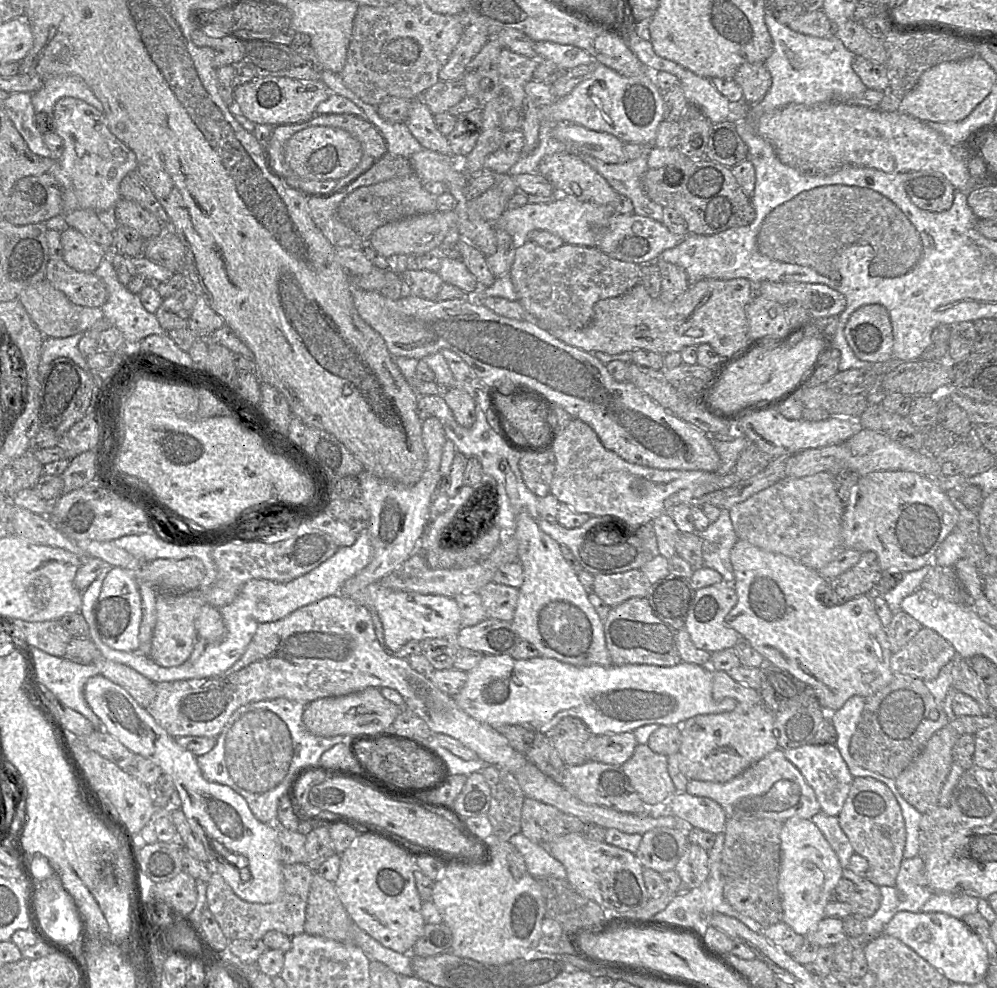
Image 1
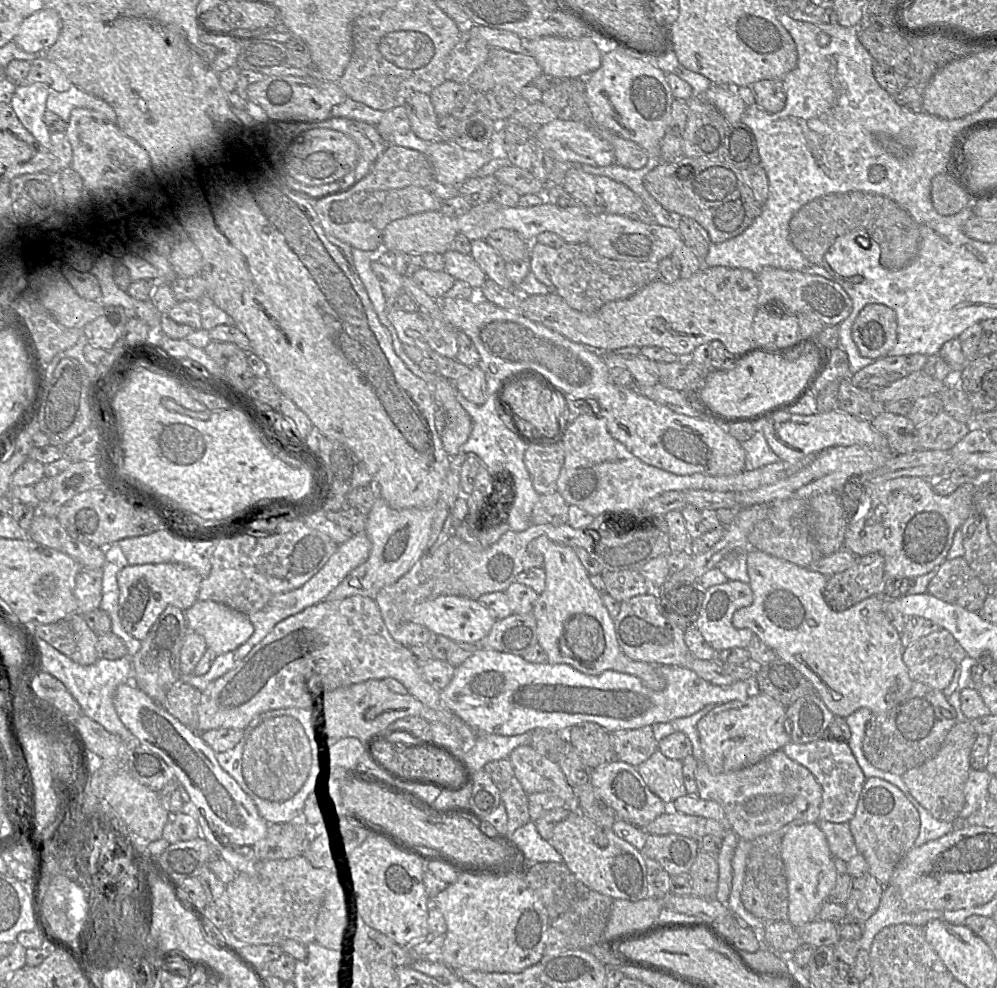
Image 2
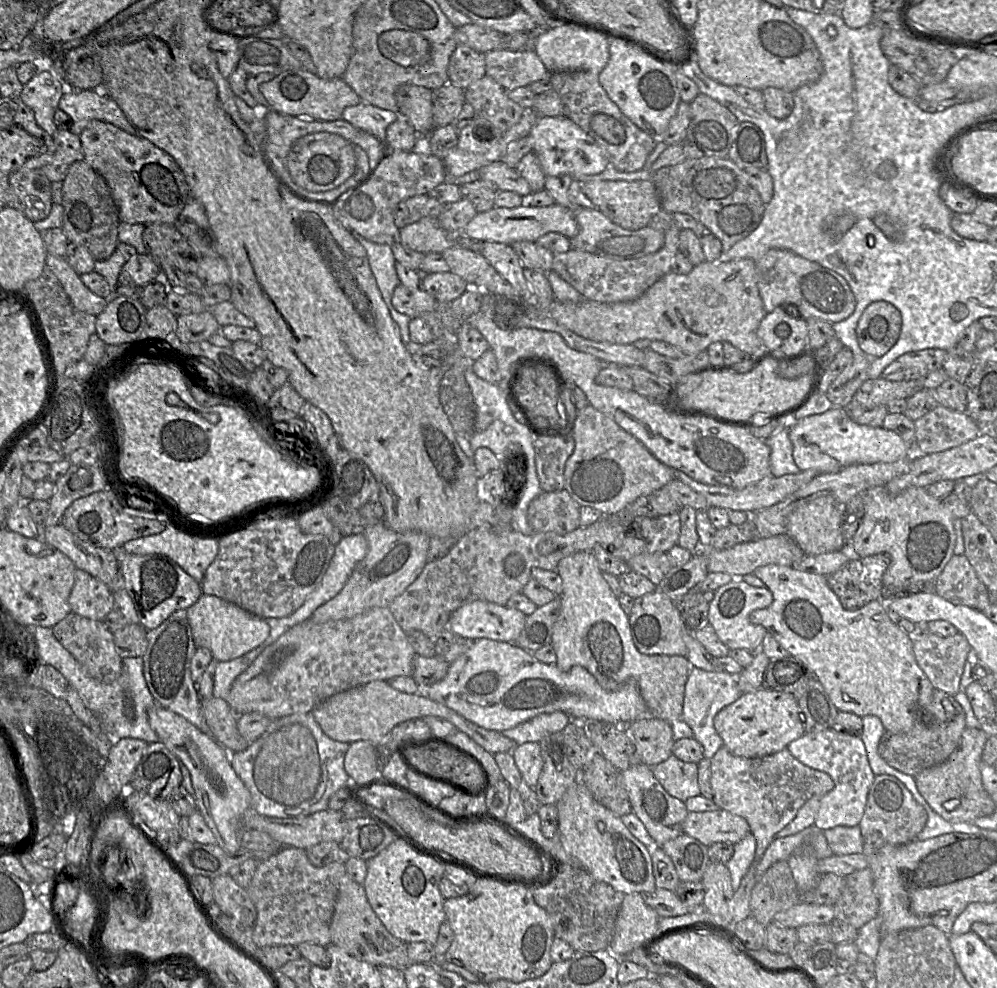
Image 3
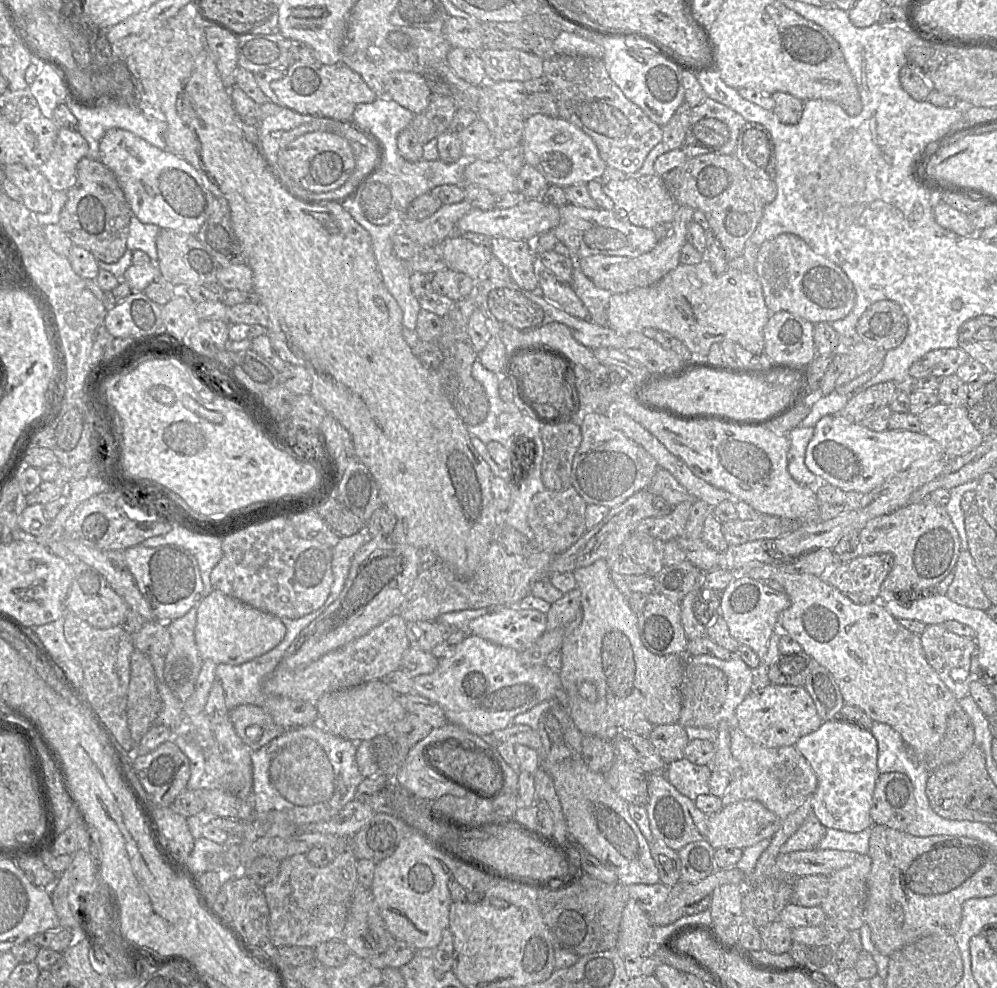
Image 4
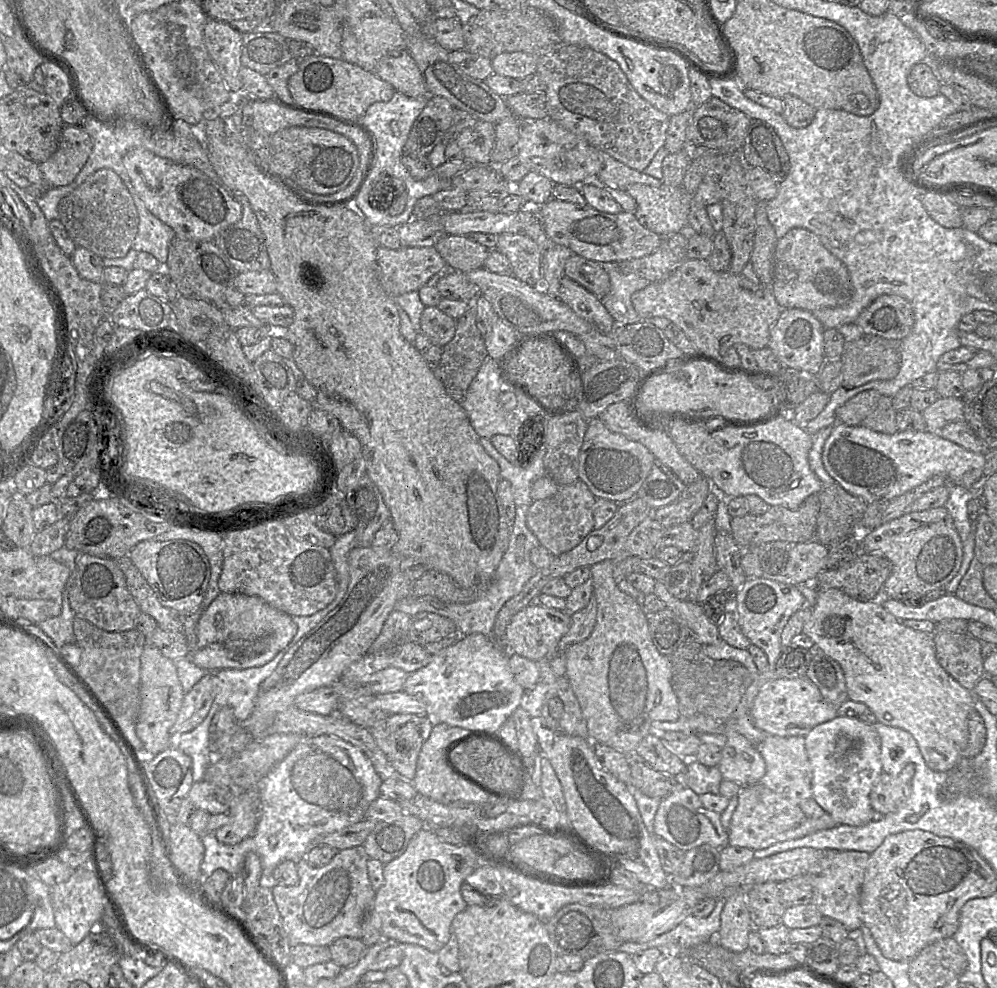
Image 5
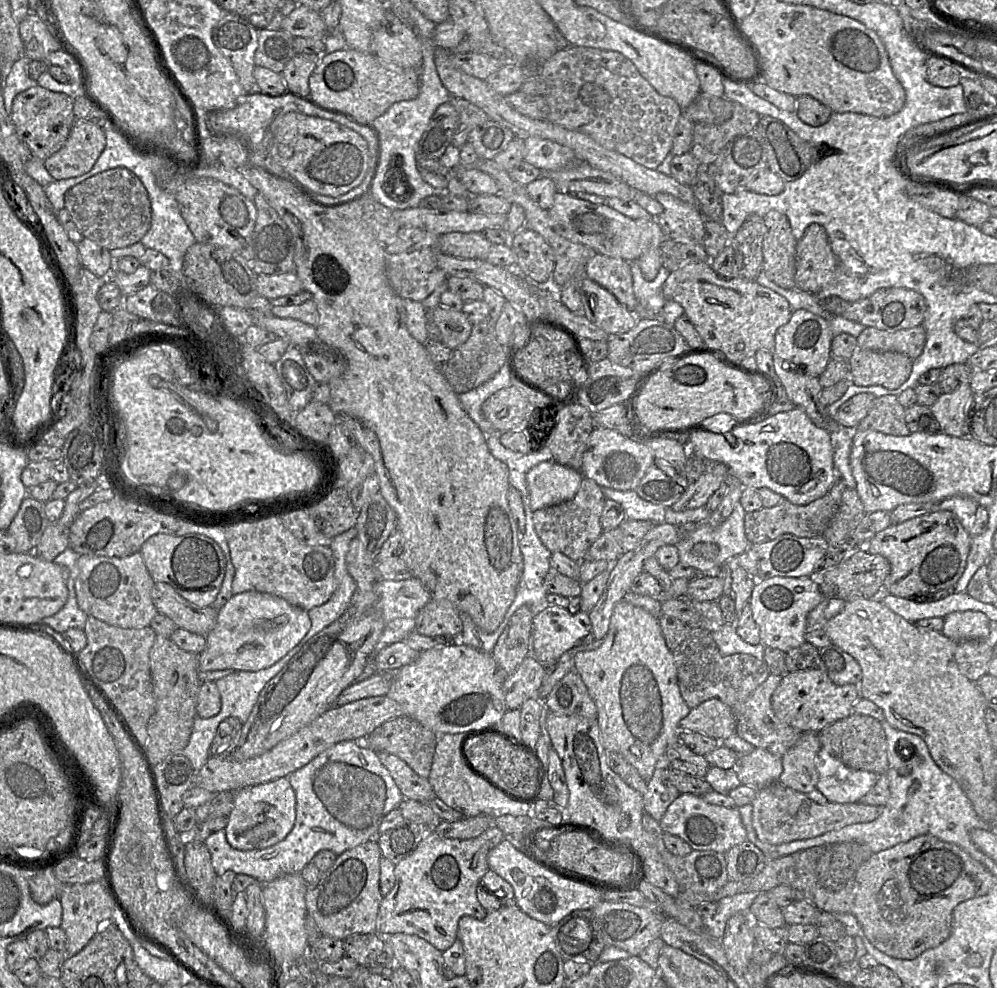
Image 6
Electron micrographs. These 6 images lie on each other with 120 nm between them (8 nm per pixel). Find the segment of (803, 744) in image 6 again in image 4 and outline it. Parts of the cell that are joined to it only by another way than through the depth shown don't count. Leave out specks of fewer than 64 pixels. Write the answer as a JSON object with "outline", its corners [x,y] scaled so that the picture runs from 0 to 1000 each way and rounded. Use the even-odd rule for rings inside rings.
{"outline":[[[740,737],[733,739],[733,762],[735,766],[741,771],[742,777],[743,777],[743,784],[741,786],[735,786],[733,787],[731,795],[726,803],[726,805],[723,807],[725,816],[730,816],[732,814],[735,814],[737,812],[743,811],[743,810],[758,810],[763,812],[770,820],[775,822],[782,831],[782,837],[778,841],[778,843],[772,848],[772,854],[771,856],[765,861],[765,863],[762,865],[756,881],[753,885],[751,885],[751,888],[749,889],[749,896],[758,896],[762,892],[768,890],[769,888],[775,888],[776,886],[772,885],[771,882],[773,881],[773,877],[776,873],[778,867],[781,864],[781,859],[783,855],[785,855],[800,839],[801,837],[806,833],[810,825],[814,822],[814,808],[818,802],[820,790],[819,786],[812,775],[811,771],[808,769],[808,767],[798,758],[797,754],[793,755],[785,755],[785,756],[779,756],[779,757],[768,757],[764,756],[757,751],[755,751],[752,747],[747,745]]]}

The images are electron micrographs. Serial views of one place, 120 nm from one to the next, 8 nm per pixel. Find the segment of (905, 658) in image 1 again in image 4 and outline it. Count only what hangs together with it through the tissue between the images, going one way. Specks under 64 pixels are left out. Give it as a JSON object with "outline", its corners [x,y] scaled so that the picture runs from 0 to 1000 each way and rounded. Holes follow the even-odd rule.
{"outline":[[[947,632],[930,633],[923,643],[928,665],[946,691],[962,710],[972,703],[972,694],[978,687],[974,681],[974,666],[979,656],[978,647],[962,644],[949,637]]]}

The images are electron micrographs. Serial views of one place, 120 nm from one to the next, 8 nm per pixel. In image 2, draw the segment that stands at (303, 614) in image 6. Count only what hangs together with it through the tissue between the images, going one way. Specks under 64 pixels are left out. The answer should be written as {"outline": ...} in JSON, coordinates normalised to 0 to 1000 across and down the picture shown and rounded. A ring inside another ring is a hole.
{"outline":[[[198,607],[185,618],[185,621],[188,635],[204,645],[208,655],[218,663],[237,657],[246,651],[255,640],[249,622],[213,607]]]}

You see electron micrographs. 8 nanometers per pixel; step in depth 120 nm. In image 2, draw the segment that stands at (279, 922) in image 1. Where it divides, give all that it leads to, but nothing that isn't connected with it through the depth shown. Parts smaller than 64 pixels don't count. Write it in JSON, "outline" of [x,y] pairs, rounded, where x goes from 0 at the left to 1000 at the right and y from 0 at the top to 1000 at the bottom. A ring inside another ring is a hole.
{"outline":[[[304,865],[291,869],[259,871],[254,880],[239,883],[237,889],[227,895],[232,921],[232,943],[241,955],[280,956],[287,950],[309,956],[316,952],[318,926],[326,901],[326,879],[314,878]]]}

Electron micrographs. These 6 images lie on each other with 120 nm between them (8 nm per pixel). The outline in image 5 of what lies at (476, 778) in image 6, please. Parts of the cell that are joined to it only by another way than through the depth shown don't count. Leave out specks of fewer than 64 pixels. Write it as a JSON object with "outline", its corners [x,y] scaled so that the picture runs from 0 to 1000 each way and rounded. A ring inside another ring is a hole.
{"outline":[[[445,732],[435,733],[431,745],[422,756],[418,768],[417,782],[412,789],[419,803],[445,814],[487,814],[497,810],[496,807],[463,785],[459,779],[453,777],[448,769],[449,759],[454,757],[458,750],[470,745],[471,740],[468,738],[450,735]]]}

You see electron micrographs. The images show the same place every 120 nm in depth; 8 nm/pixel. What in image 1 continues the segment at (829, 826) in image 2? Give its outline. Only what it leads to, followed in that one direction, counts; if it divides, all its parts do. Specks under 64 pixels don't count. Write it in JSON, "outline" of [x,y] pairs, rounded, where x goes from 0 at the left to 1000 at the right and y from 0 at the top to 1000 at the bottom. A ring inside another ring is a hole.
{"outline":[[[824,821],[813,828],[839,863],[845,880],[850,879],[857,864],[855,855],[842,835],[841,828],[826,824]]]}

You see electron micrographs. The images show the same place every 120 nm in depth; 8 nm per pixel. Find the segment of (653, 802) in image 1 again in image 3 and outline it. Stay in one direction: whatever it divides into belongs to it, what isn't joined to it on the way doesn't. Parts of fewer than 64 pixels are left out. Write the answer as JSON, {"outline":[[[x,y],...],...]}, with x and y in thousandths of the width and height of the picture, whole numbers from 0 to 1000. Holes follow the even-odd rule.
{"outline":[[[673,764],[656,775],[654,781],[668,802],[684,812],[703,804],[698,772],[685,771]]]}

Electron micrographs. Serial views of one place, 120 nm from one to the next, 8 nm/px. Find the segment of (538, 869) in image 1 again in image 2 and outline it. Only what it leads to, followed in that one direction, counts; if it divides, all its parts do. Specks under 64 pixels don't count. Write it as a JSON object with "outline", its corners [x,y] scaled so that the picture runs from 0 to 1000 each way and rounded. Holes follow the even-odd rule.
{"outline":[[[530,832],[520,838],[512,847],[525,861],[533,876],[543,872],[566,872],[559,860],[541,845],[537,832]]]}

